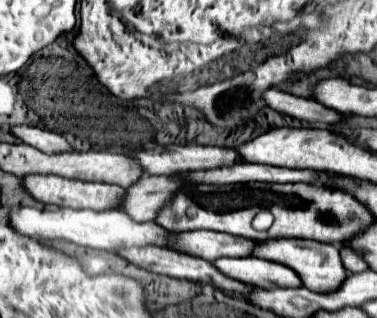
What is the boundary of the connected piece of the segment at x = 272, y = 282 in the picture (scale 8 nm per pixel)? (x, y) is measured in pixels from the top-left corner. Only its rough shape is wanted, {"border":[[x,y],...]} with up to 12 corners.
{"border":[[220,258],[228,278],[258,288],[302,284],[282,264],[260,258]]}

